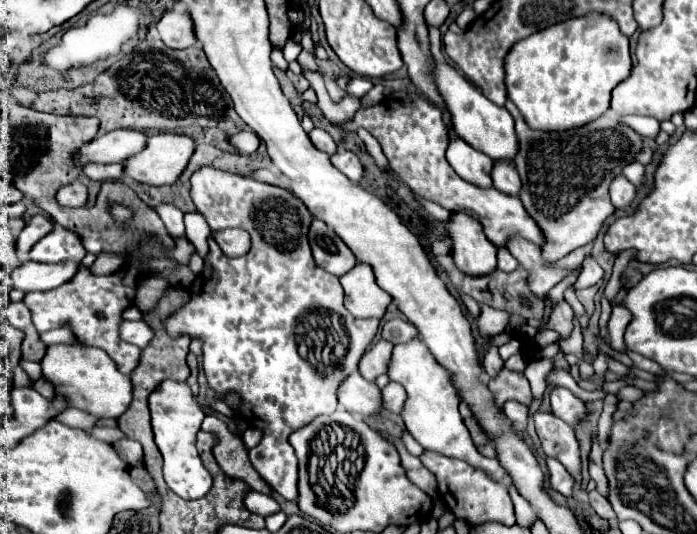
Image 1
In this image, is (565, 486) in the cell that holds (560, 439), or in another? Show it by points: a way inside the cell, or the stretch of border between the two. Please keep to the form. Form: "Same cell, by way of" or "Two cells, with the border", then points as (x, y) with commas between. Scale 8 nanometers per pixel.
Two cells, with the border (545, 457), (556, 458), (561, 464), (565, 465), (565, 468), (575, 477), (576, 484), (574, 489), (576, 491)

